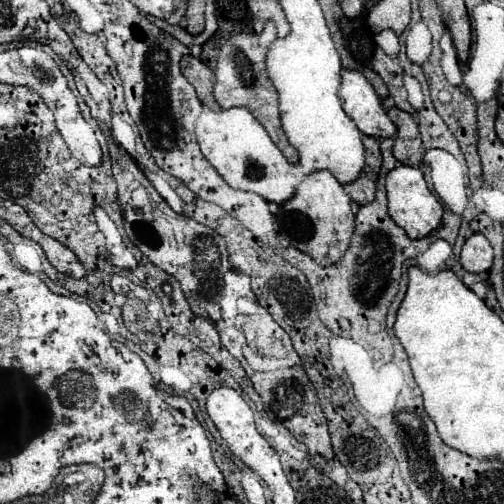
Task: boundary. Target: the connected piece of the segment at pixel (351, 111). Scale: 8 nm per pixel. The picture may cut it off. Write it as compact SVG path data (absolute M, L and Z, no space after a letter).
M342 71L342 85L340 85L340 101L346 115L356 123L356 127L364 135L372 137L394 137L396 127L388 119L380 97L376 95L374 87L360 71Z

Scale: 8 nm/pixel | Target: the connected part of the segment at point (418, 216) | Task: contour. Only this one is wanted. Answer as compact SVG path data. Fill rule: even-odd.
M398 165L386 175L386 191L388 191L388 213L392 215L394 223L404 227L404 231L412 239L426 237L430 231L438 229L442 225L442 203L436 199L436 195L430 193L422 171L418 167L410 165Z

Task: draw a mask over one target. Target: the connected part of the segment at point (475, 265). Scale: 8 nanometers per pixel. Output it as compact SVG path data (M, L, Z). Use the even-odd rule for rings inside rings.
M474 233L472 237L466 239L462 253L460 253L460 263L466 271L486 273L486 271L490 271L492 261L494 261L492 247L482 233Z

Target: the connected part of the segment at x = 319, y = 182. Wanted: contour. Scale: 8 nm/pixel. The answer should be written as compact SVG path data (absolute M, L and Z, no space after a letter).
M314 171L298 185L292 199L280 205L278 221L280 233L290 239L290 245L308 253L318 265L332 265L344 257L354 235L354 211L352 199L344 193L344 187L330 171Z

